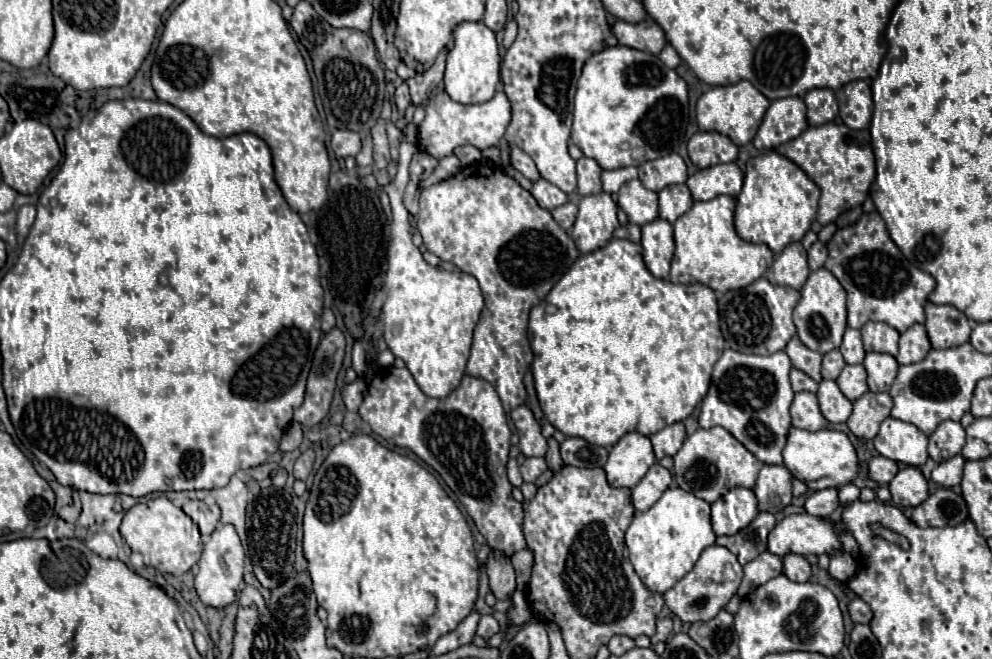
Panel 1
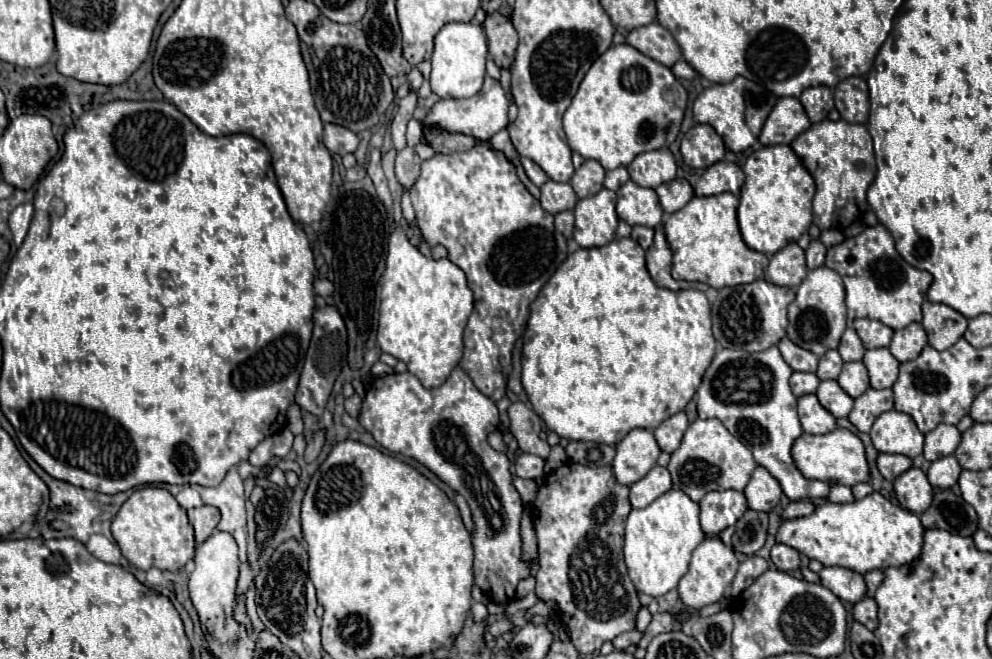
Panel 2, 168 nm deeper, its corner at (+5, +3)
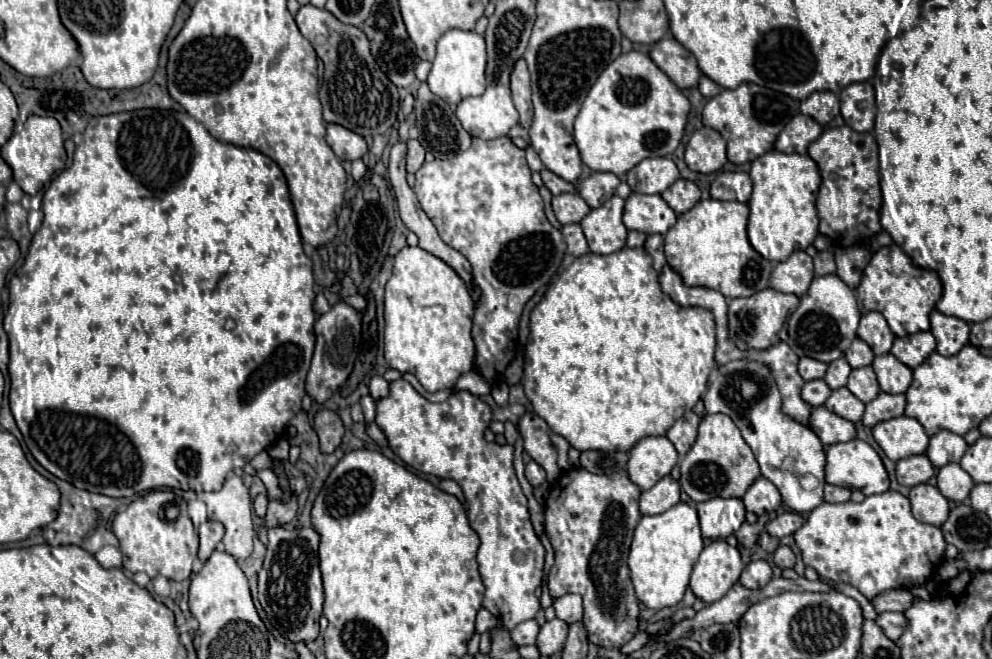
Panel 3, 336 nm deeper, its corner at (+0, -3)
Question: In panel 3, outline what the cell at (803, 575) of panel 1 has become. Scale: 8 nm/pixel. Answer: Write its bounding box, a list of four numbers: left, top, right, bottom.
[774,545,796,569]

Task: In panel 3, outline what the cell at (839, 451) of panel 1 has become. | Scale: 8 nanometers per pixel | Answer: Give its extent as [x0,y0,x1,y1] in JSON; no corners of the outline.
[826,439,890,495]

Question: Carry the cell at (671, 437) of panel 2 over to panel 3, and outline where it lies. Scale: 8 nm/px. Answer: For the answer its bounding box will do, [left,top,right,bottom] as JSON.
[666,411,700,457]

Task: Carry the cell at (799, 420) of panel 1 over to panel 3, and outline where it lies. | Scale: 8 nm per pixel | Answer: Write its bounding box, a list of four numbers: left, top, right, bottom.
[810,407,856,445]

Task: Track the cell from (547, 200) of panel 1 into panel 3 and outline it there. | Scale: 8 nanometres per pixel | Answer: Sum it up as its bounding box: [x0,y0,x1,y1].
[552,193,590,225]

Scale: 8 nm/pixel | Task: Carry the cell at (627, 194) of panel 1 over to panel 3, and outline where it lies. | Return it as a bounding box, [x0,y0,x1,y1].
[624,193,676,235]

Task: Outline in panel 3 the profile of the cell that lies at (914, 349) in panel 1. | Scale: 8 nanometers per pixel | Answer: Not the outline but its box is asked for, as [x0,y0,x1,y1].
[890,331,936,369]

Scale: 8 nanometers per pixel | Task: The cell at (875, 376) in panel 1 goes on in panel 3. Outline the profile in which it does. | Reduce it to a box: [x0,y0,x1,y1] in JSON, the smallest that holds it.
[872,353,912,393]

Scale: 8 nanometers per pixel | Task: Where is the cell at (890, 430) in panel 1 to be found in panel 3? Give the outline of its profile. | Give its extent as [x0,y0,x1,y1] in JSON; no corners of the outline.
[872,417,928,461]

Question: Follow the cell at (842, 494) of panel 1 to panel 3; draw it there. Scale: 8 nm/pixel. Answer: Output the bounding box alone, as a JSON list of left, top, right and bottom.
[704,361,826,513]

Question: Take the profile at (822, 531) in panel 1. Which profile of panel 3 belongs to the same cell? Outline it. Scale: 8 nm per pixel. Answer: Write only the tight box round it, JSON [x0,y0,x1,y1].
[794,491,946,601]

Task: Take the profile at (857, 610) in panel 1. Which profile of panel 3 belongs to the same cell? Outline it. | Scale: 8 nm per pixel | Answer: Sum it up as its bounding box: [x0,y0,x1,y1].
[876,613,908,641]

